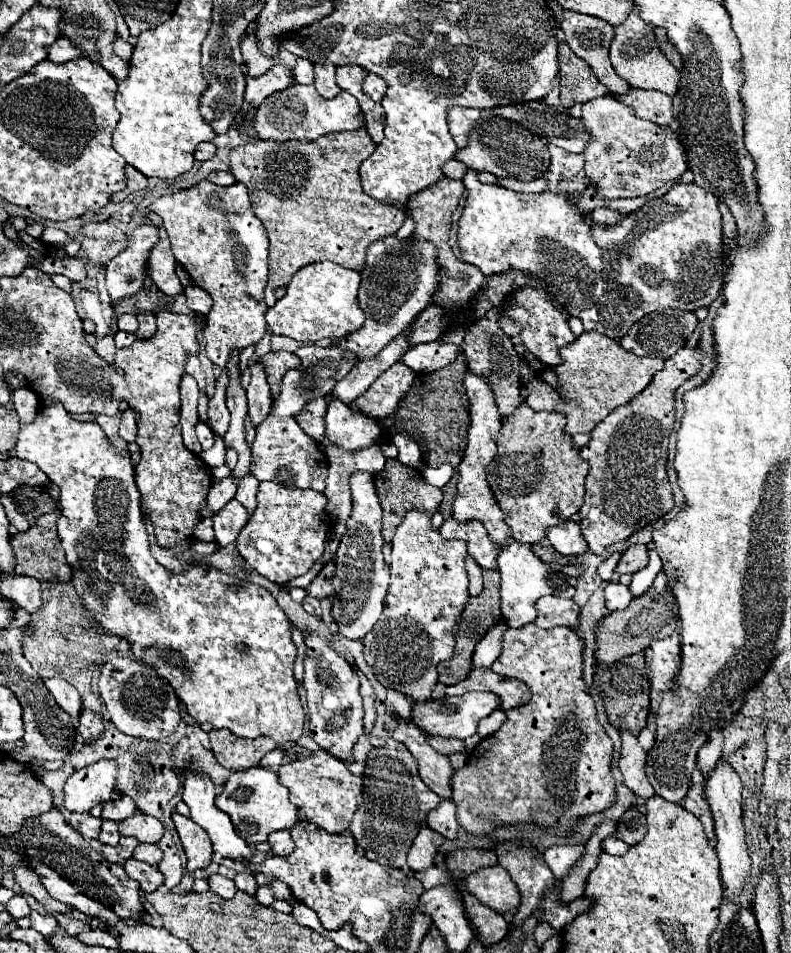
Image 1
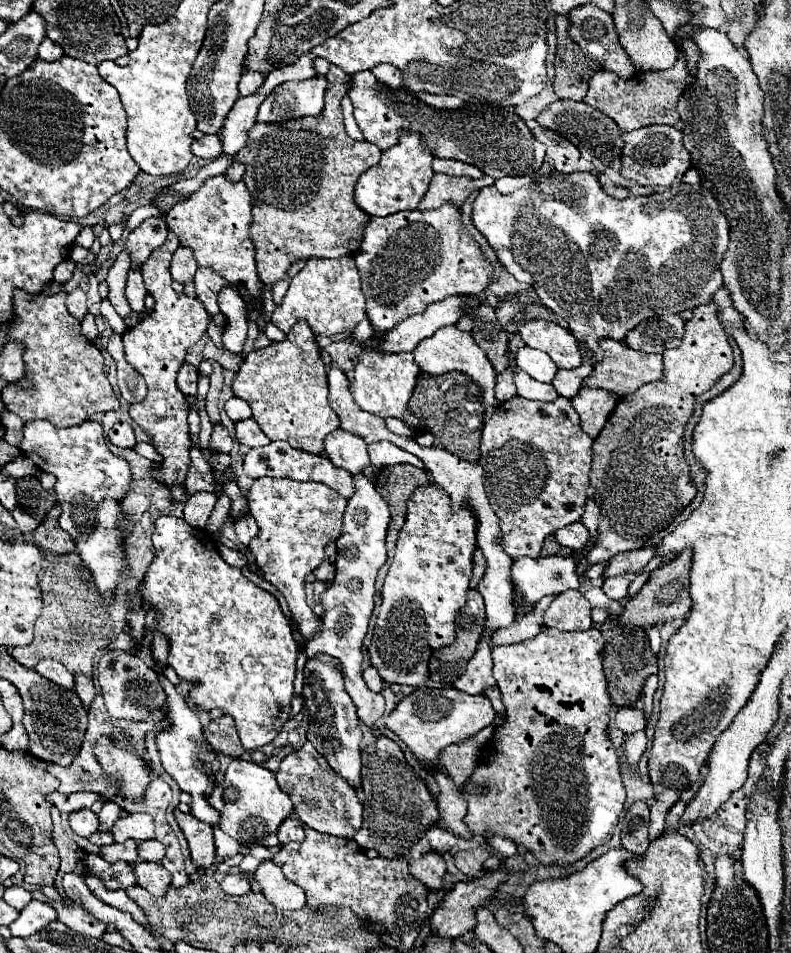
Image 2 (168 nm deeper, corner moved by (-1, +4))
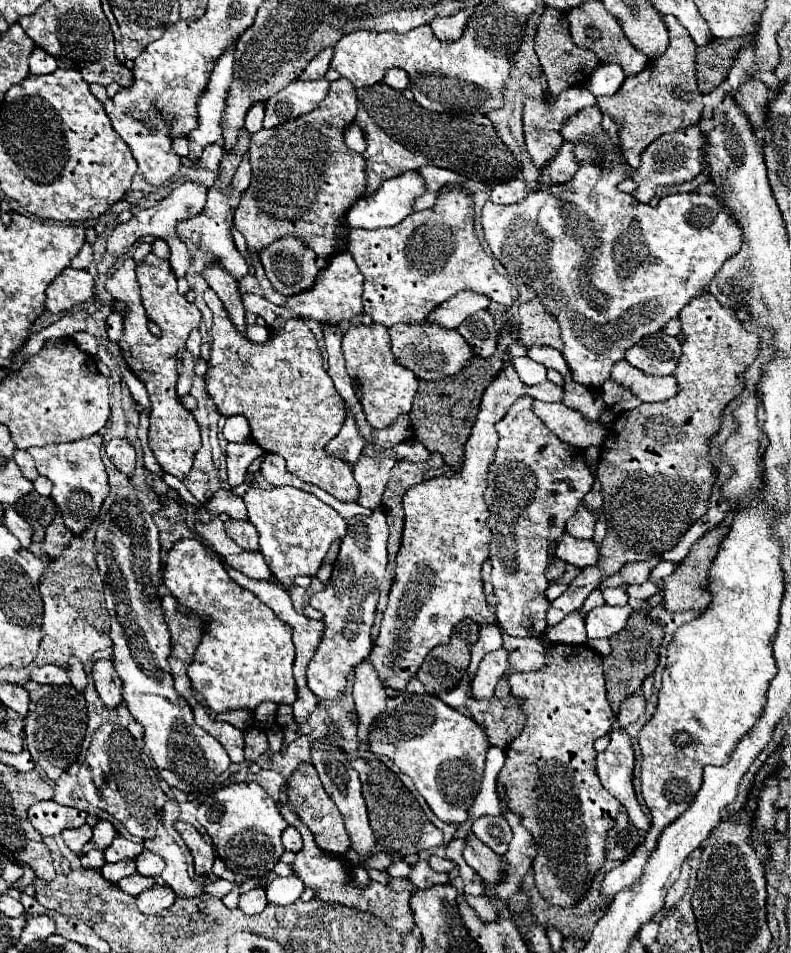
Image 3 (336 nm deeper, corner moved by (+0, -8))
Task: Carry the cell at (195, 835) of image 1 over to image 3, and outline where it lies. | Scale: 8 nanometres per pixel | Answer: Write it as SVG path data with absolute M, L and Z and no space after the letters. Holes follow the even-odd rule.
M177 821L175 829L181 835L181 839L185 841L185 845L189 847L189 851L191 851L191 855L195 859L195 873L197 875L209 875L211 867L213 867L213 861L215 861L213 845L207 843L205 837L191 823Z

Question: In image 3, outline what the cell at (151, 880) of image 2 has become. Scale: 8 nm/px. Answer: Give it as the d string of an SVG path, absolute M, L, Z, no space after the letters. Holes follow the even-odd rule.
M153 885L153 887L149 887L149 891L137 895L137 907L141 913L155 915L155 913L171 907L175 897L177 895L173 893L173 889L169 889L169 885Z

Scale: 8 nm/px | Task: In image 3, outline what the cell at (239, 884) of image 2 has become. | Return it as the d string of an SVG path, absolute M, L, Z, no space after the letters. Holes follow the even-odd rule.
M251 889L247 893L239 895L239 909L247 915L257 915L265 909L267 899L265 899L265 889Z

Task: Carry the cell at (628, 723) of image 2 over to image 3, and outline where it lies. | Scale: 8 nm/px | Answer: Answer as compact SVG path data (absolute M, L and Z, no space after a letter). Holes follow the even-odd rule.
M641 689L637 693L633 693L631 697L627 697L623 703L621 703L621 709L619 709L619 715L617 715L617 723L621 729L627 729L629 725L633 725L641 715L645 713L645 699L643 699L643 693Z

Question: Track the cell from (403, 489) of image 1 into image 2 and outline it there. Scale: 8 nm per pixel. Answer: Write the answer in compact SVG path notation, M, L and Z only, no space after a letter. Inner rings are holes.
M390 465L390 467L380 469L376 489L390 507L390 525L388 525L388 537L386 537L388 563L392 561L392 555L394 555L398 531L404 525L406 501L410 499L410 493L414 489L426 483L428 483L426 471L414 465Z

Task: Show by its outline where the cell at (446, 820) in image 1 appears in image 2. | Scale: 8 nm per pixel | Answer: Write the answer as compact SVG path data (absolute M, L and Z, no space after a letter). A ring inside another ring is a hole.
M430 825L430 829L426 831L426 835L428 835L428 839L430 839L432 851L436 851L436 853L440 853L440 855L452 851L452 847L454 847L456 841L458 841L458 837L454 837L454 833L448 833L448 831L440 829L438 825Z

